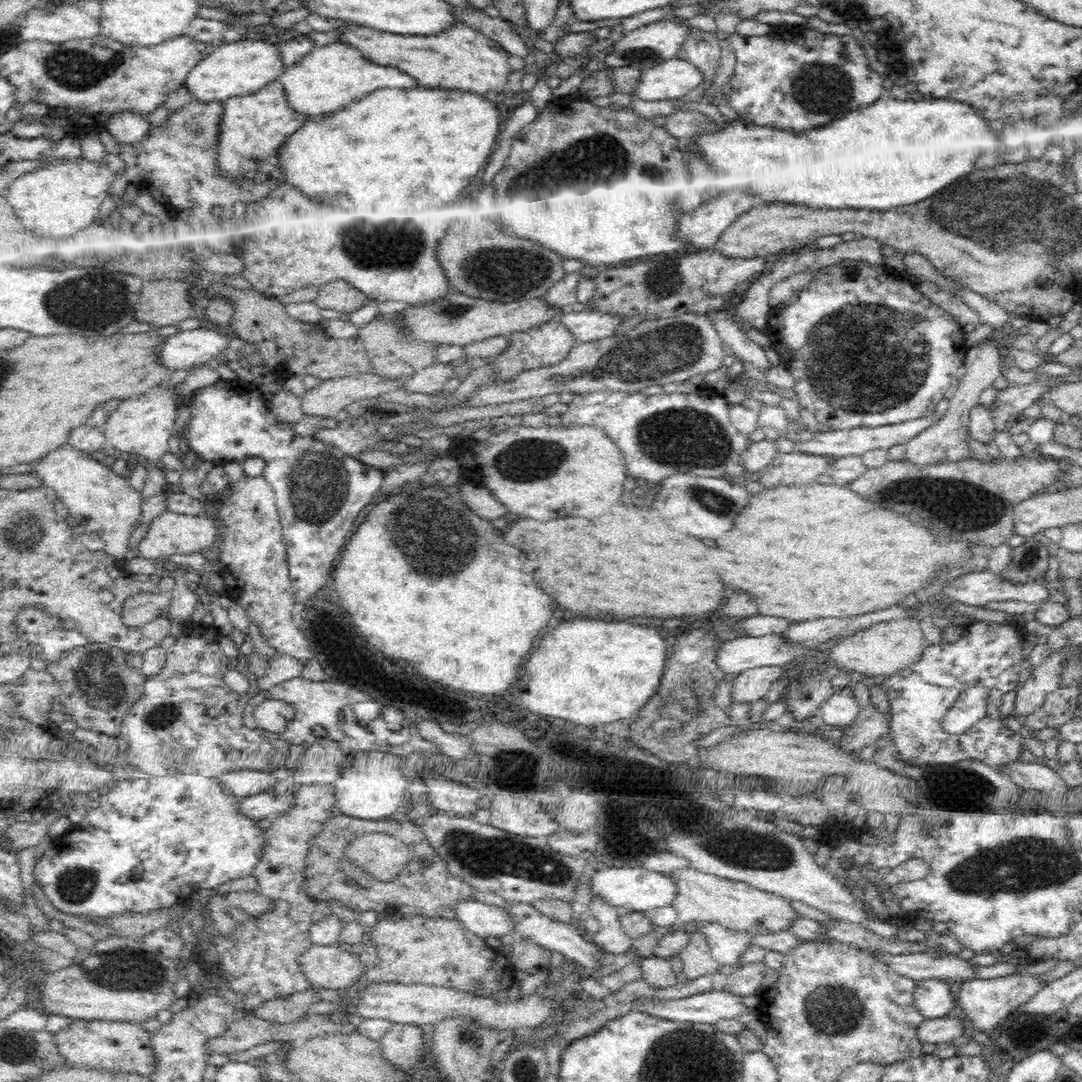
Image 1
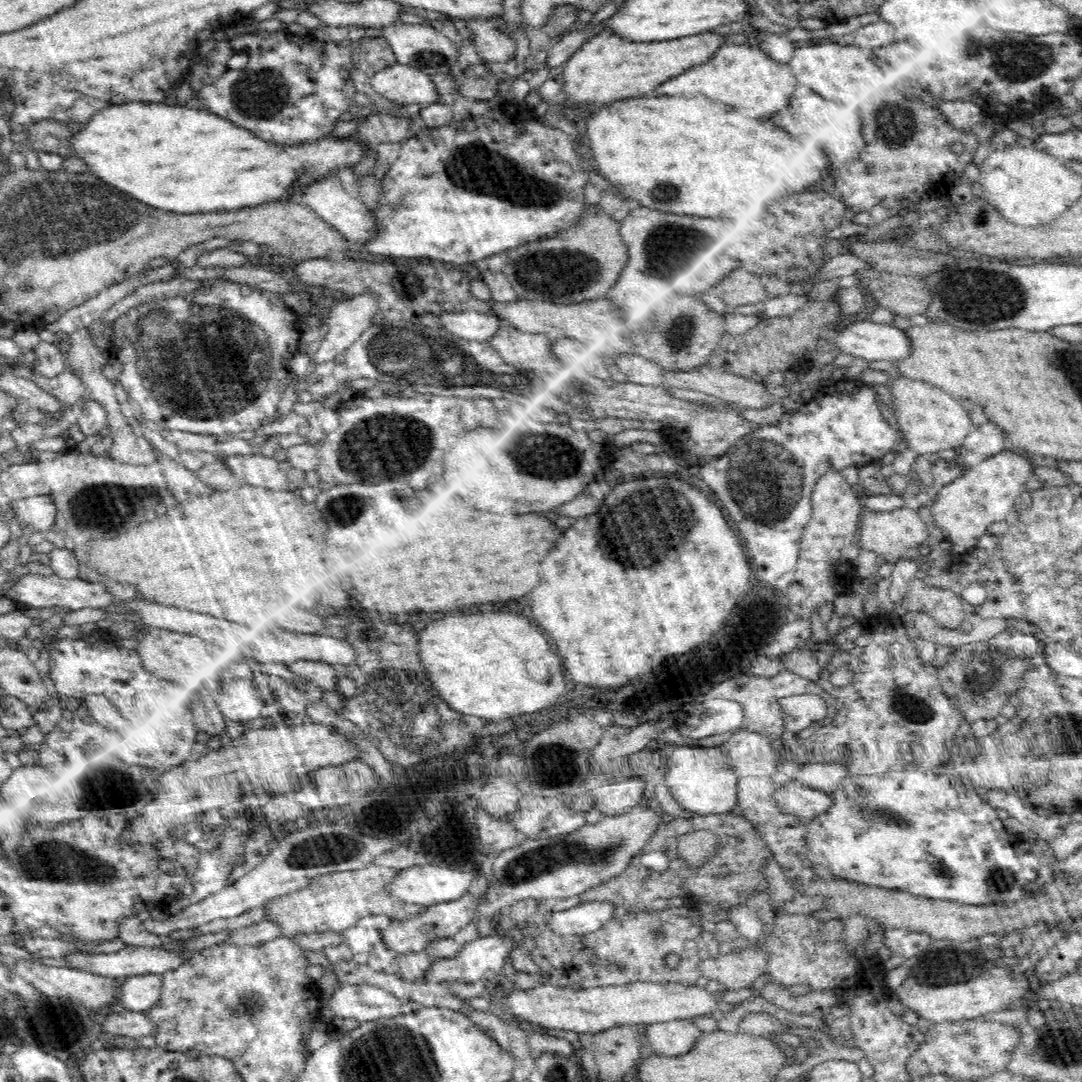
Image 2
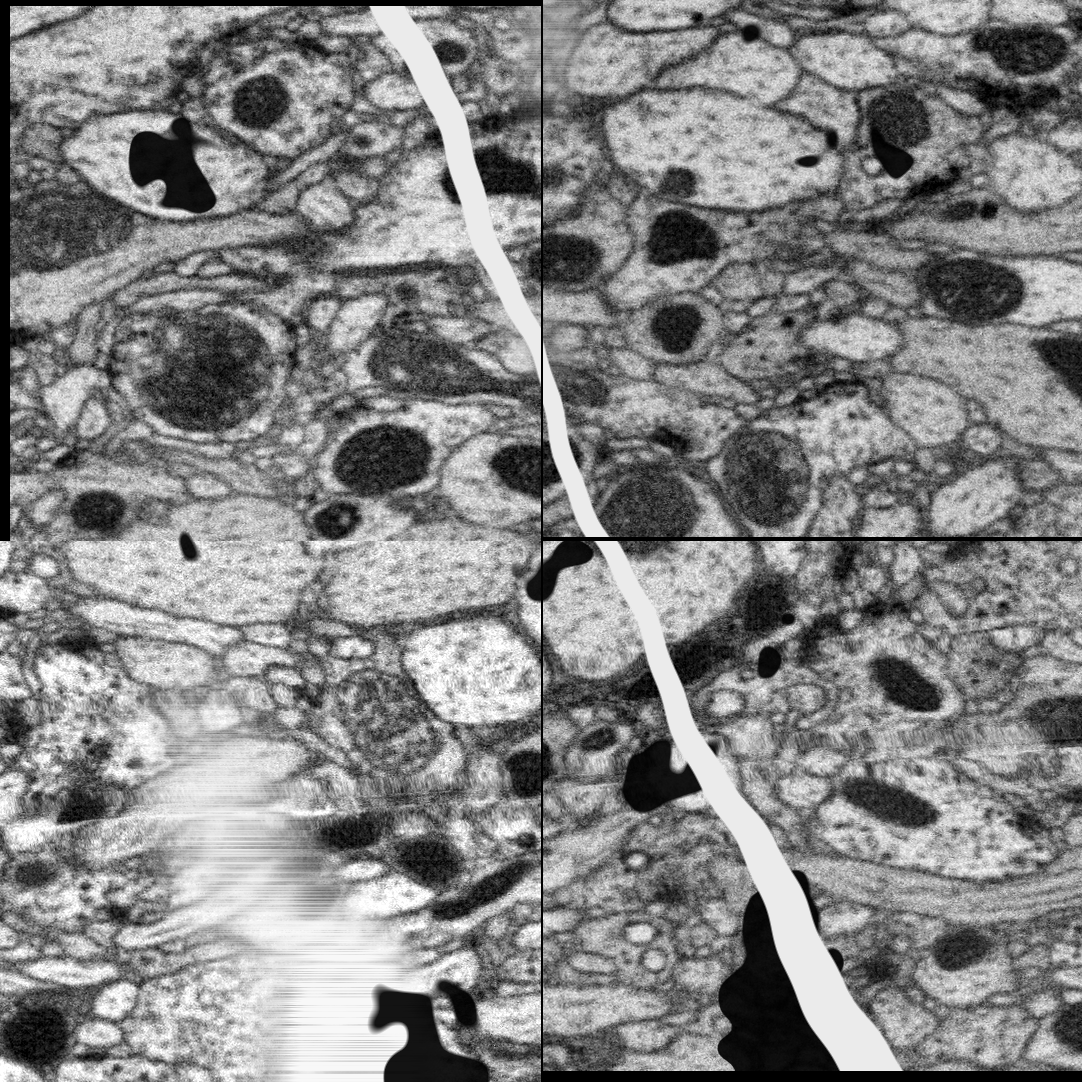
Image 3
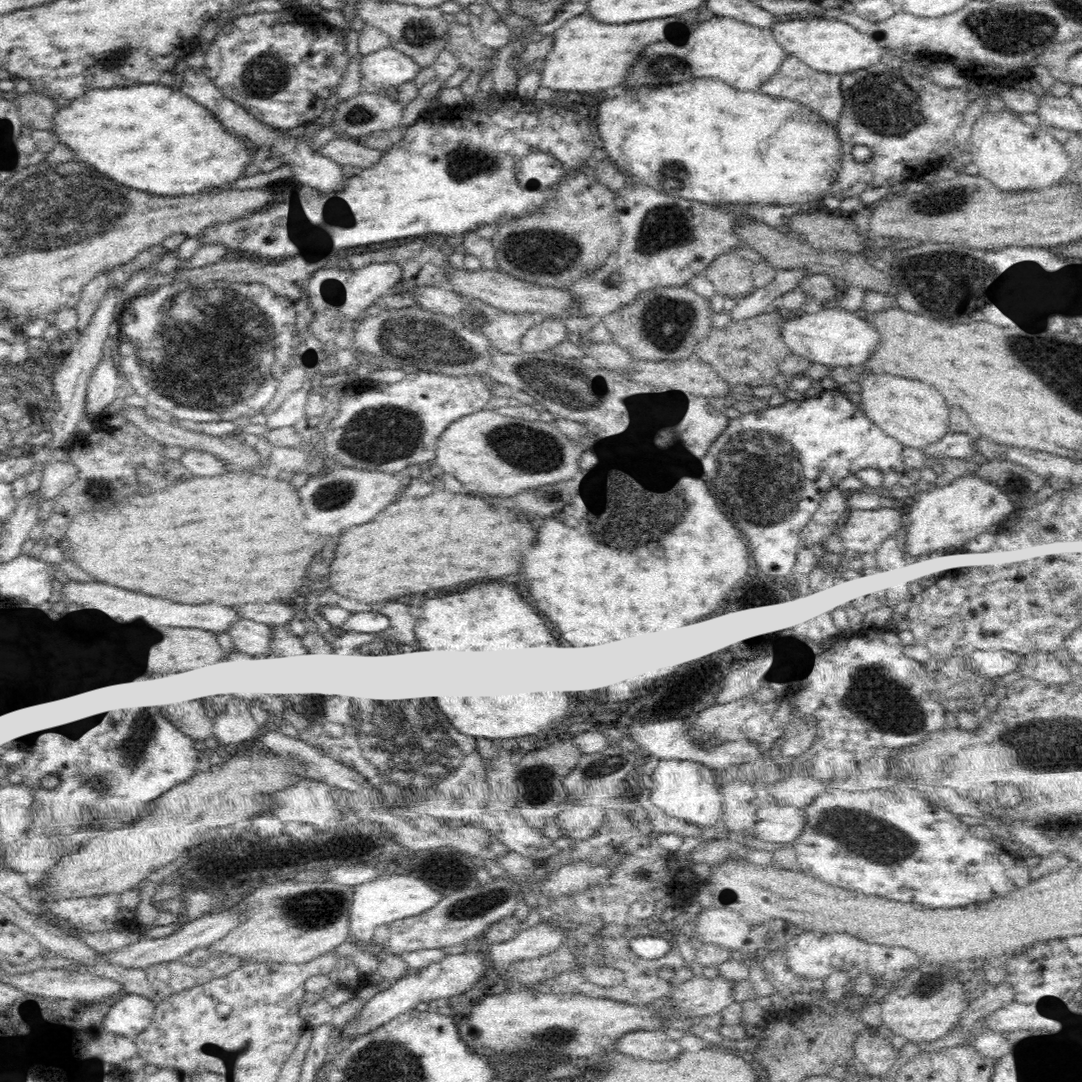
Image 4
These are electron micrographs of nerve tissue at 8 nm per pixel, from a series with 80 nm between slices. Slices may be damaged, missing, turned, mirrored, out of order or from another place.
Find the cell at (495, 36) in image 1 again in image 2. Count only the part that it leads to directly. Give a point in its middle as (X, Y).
(564, 50)

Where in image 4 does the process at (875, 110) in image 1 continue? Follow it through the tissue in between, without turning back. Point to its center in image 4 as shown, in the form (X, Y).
(151, 137)

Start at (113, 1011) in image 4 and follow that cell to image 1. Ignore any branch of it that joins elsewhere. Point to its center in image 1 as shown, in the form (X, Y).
(935, 999)

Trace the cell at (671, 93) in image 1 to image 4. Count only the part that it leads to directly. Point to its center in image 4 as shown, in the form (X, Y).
(389, 69)

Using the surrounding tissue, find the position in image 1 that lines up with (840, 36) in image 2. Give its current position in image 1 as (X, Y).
(241, 31)

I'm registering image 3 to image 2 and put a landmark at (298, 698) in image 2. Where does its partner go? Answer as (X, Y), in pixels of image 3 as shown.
(278, 708)

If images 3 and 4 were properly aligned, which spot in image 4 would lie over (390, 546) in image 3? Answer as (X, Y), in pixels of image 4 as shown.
(402, 521)

